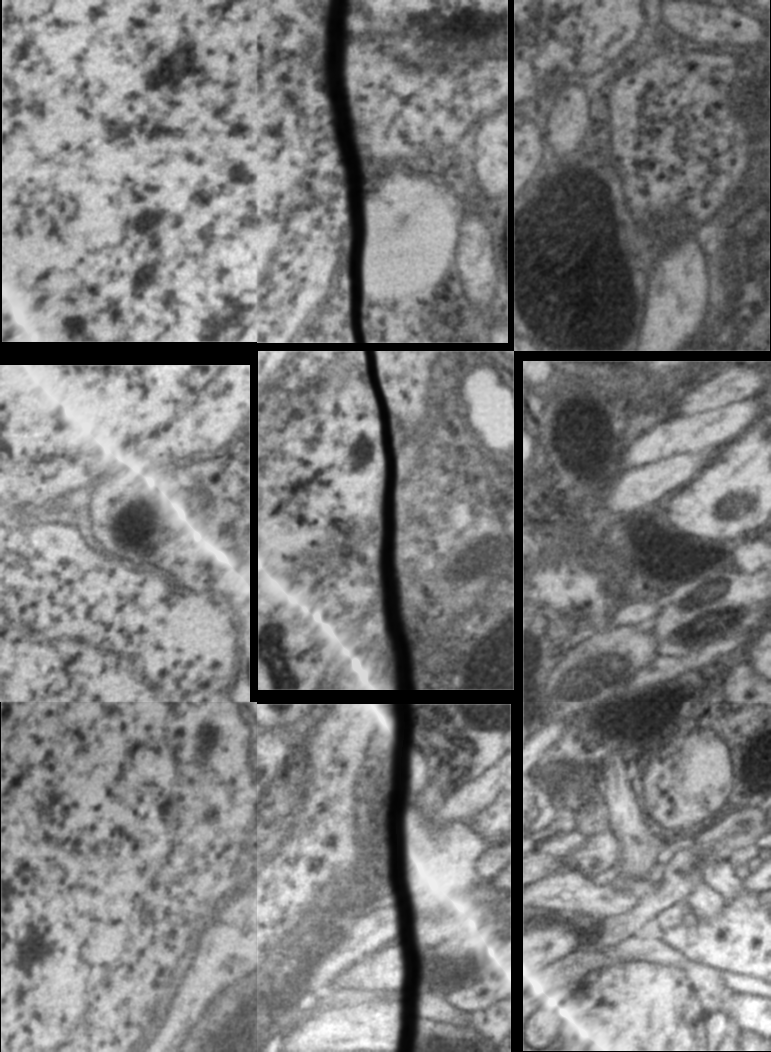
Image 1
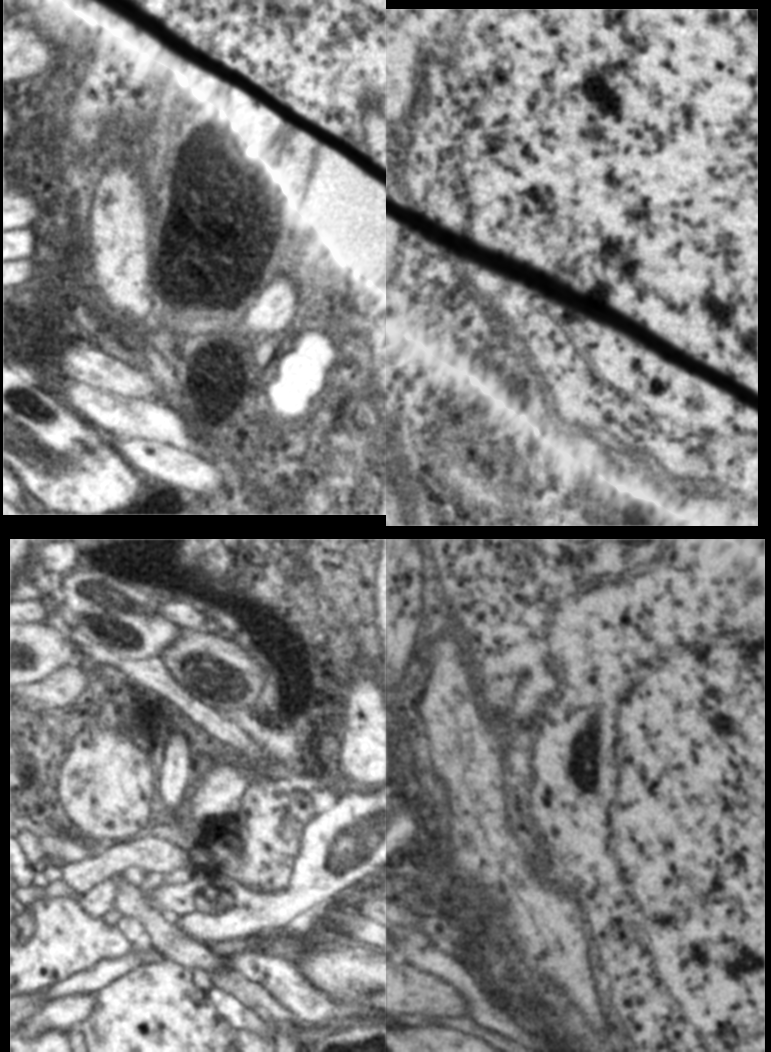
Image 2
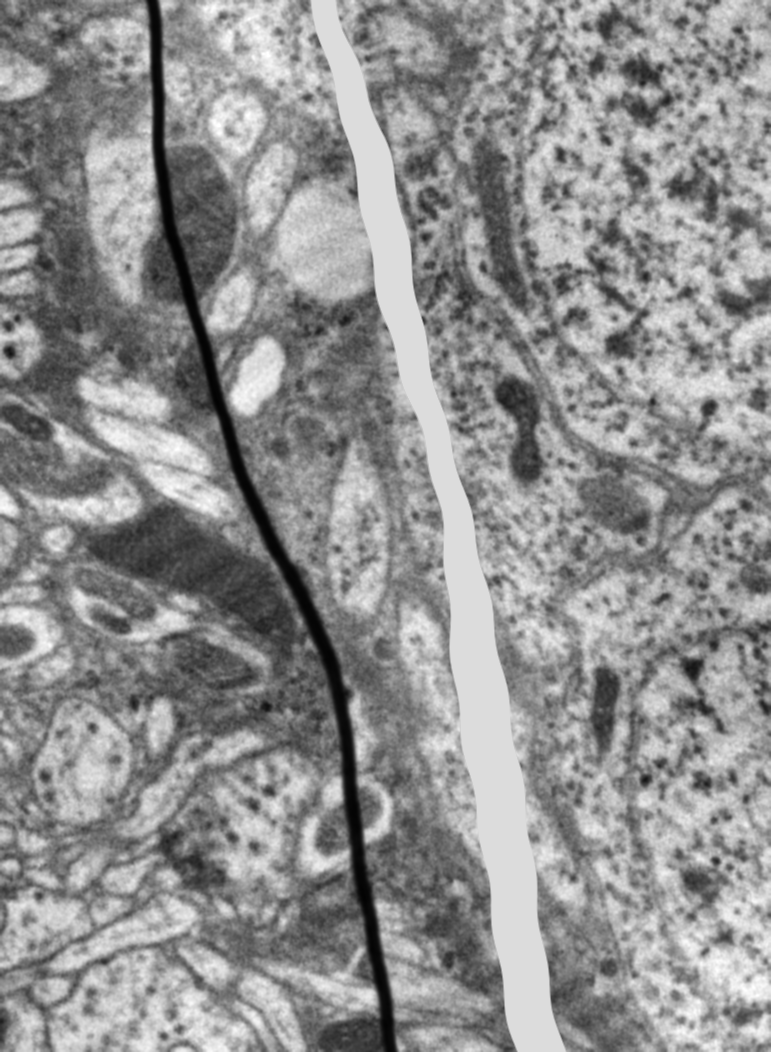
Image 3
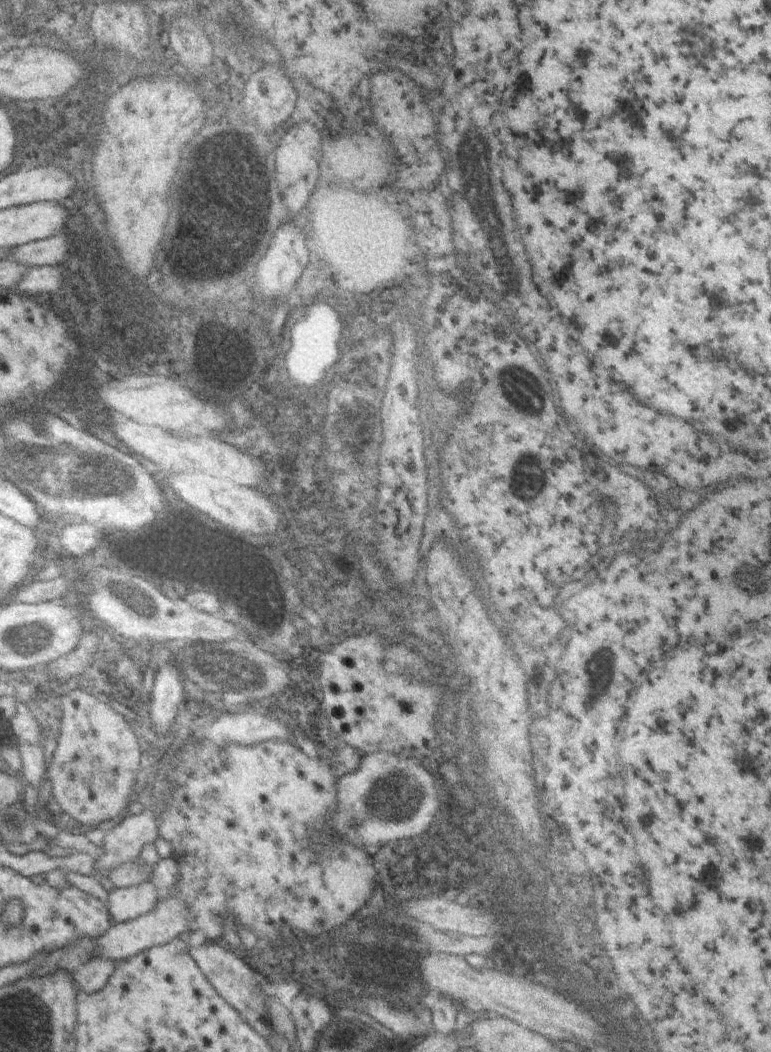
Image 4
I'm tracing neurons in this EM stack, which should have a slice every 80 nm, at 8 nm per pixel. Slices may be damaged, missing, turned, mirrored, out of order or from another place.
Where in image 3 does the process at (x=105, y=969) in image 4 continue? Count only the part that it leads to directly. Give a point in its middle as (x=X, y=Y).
(x=47, y=991)

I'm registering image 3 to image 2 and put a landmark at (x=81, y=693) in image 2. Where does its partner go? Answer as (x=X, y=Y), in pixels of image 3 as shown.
(x=58, y=679)

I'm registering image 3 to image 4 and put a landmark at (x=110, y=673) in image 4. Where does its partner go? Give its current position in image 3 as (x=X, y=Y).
(x=106, y=673)

